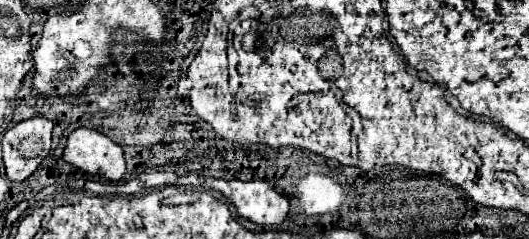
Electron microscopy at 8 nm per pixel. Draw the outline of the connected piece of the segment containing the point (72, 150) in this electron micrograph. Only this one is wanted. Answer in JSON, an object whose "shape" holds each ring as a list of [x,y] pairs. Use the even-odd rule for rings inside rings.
{"shape":[[[77,128],[69,134],[63,160],[85,174],[117,182],[125,174],[125,158],[119,144],[91,128]]]}

